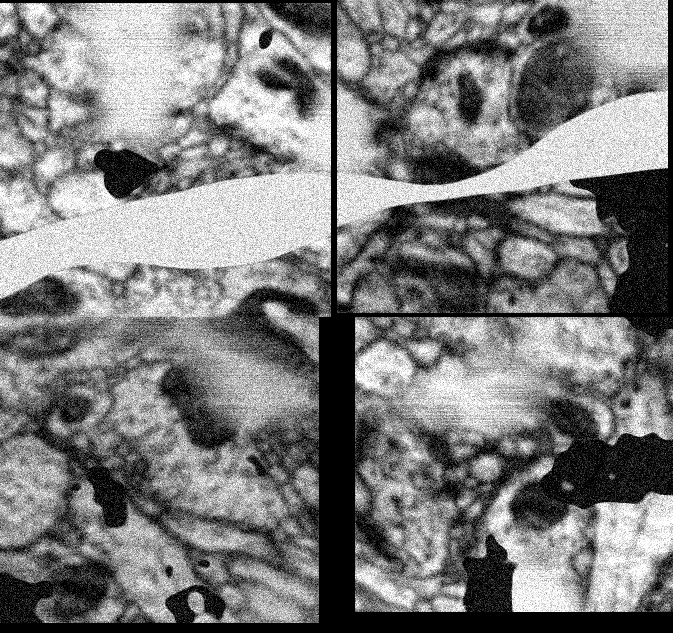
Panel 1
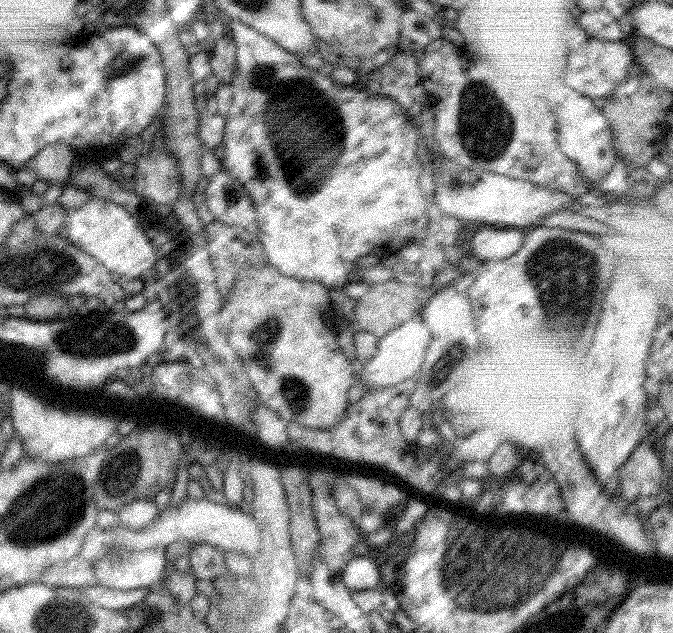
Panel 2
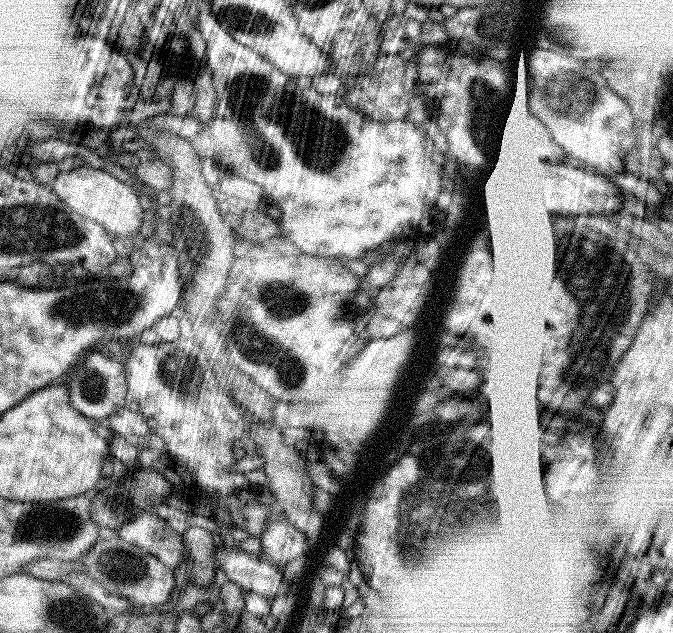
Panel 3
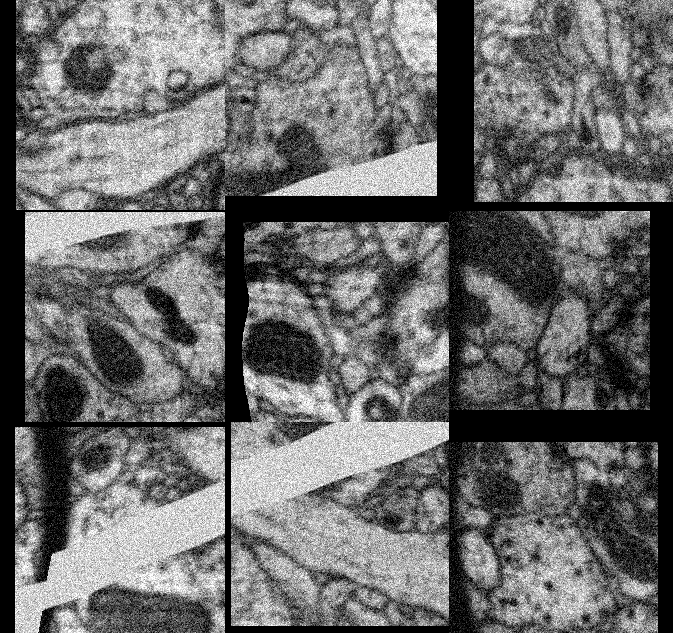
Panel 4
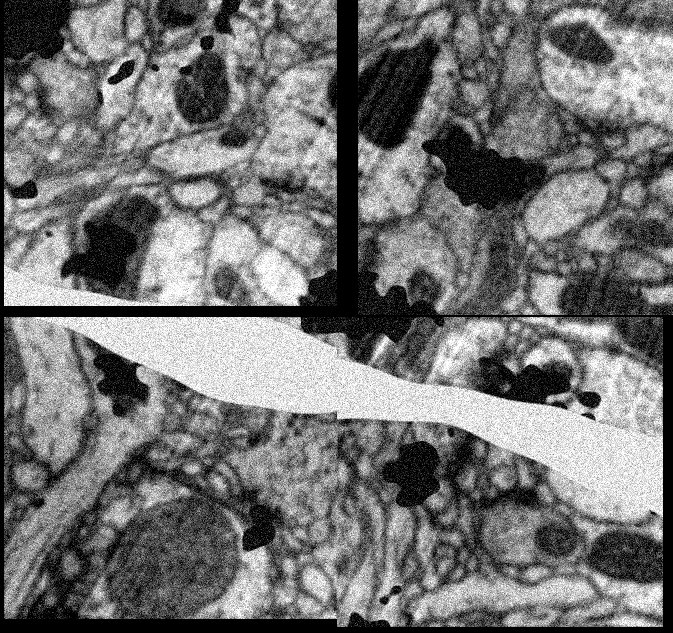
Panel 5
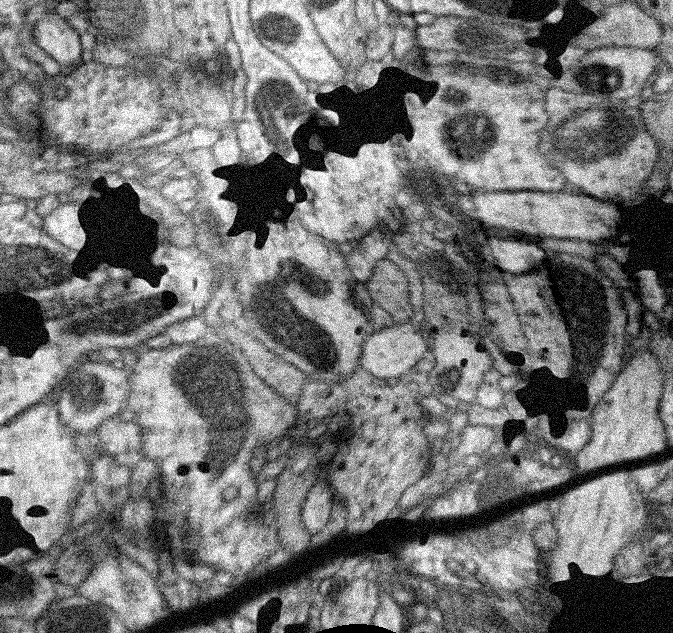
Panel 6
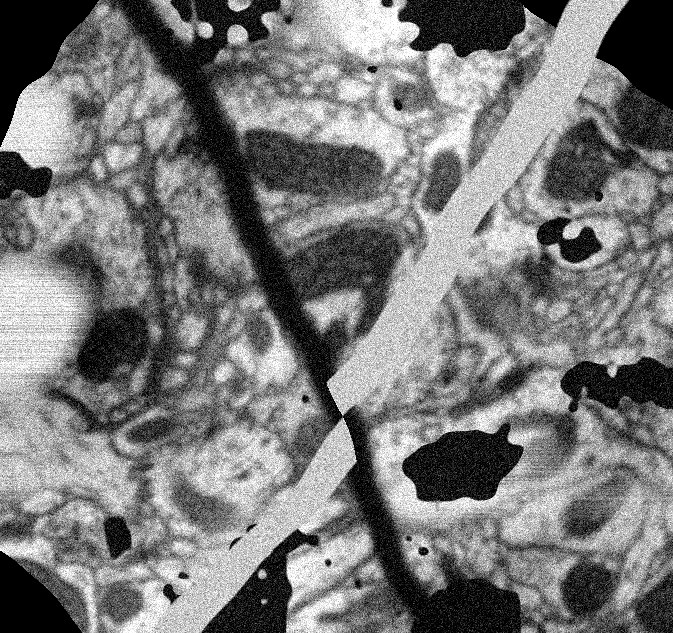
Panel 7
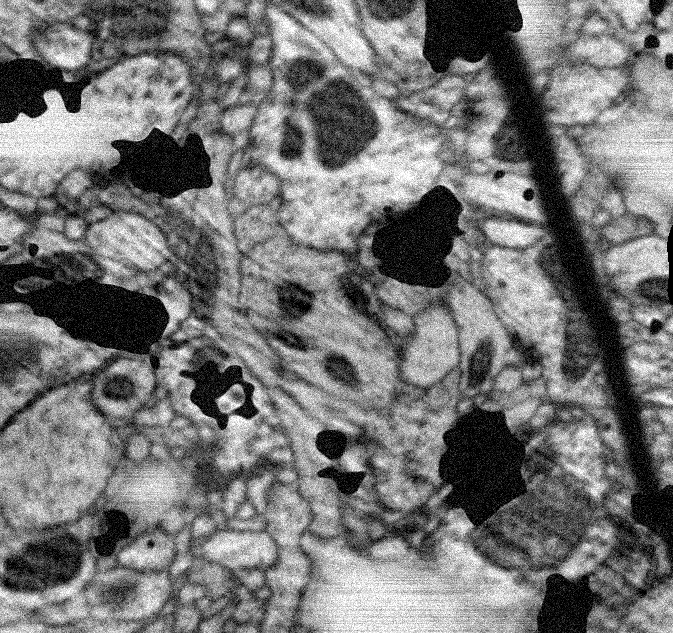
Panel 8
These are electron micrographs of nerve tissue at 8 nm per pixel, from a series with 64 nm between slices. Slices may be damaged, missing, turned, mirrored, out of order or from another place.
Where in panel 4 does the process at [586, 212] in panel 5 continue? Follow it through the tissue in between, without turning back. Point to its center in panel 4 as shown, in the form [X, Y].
[419, 33]

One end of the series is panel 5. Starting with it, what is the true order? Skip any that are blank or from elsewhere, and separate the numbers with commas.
5, 2, 8, 3, 6, 7, 1, 4

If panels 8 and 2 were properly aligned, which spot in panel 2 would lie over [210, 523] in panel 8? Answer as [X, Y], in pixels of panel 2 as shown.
[204, 495]

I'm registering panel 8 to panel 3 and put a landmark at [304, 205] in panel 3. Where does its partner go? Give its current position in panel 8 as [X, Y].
[304, 192]

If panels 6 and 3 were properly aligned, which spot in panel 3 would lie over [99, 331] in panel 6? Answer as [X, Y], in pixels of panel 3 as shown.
[99, 313]

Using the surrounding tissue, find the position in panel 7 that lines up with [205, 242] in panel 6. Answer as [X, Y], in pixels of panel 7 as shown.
[497, 284]

